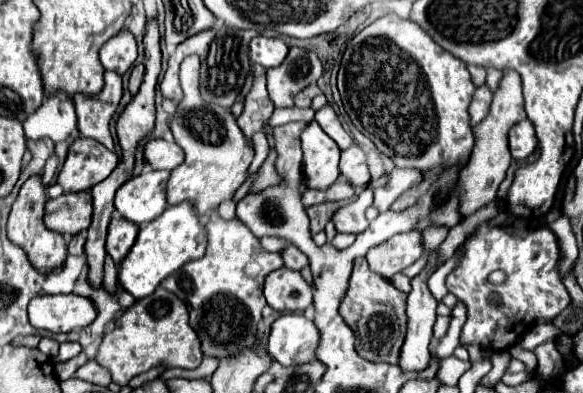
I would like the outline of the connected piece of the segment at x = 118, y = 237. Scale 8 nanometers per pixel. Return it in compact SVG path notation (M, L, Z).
M114 214L110 226L108 226L108 240L106 240L106 252L112 256L112 260L118 264L126 252L134 246L134 240L138 238L138 226L130 220L124 220L122 216Z

